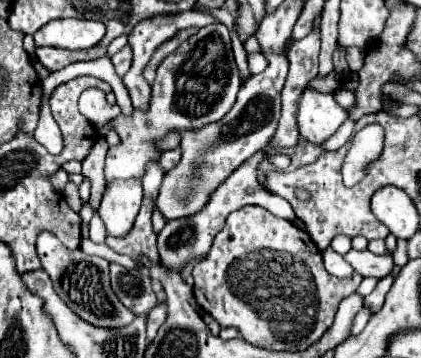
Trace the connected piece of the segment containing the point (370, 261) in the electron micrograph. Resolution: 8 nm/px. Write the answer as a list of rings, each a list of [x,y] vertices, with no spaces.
[[[351,249],[349,253],[343,255],[347,263],[353,265],[353,269],[363,275],[363,277],[375,277],[381,279],[385,277],[391,269],[393,269],[393,255],[385,253],[385,255],[375,255],[371,251],[355,251]]]

